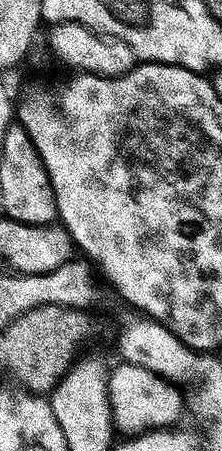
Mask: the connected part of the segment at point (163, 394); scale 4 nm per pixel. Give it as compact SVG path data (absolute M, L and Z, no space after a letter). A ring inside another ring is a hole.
M118 363L114 370L109 370L106 383L106 396L110 399L110 415L115 426L121 432L123 429L126 435L165 430L173 426L173 421L181 415L182 409L184 413L184 403L182 405L177 389L175 384L144 367Z

